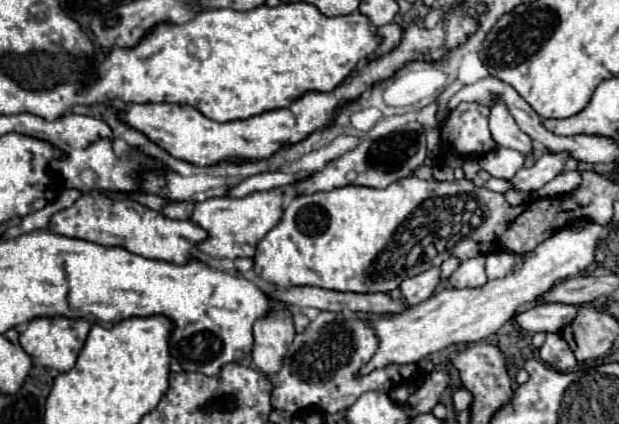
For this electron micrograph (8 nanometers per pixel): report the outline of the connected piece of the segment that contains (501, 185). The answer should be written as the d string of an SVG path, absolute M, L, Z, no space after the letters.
M491 177L488 181L478 181L477 179L474 180L474 183L477 186L484 187L488 190L505 193L511 188L511 183L509 180L499 179Z

